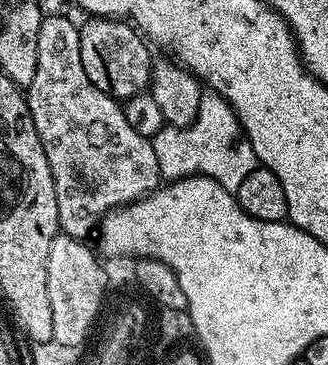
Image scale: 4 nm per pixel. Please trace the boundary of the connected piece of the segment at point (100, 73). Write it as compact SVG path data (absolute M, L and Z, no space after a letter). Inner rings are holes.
M90 16L86 20L79 25L80 62L92 84L117 100L145 93L153 79L154 61L147 39L132 24L120 18Z

